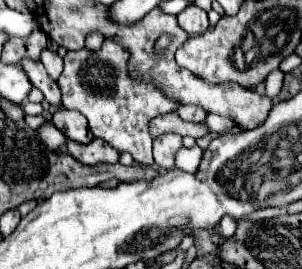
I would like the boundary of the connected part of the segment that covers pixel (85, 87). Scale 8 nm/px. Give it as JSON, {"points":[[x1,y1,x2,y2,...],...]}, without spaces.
{"points":[[110,39,104,41,104,47,98,53,92,53,88,49,68,51,64,55,64,71,58,79,62,105,64,109,80,111,88,119,94,137,104,139,120,153,130,153,136,163,152,167,154,157,148,123,156,115,174,111,178,103,168,99,150,83,132,81,128,77,128,57,130,53]]}

